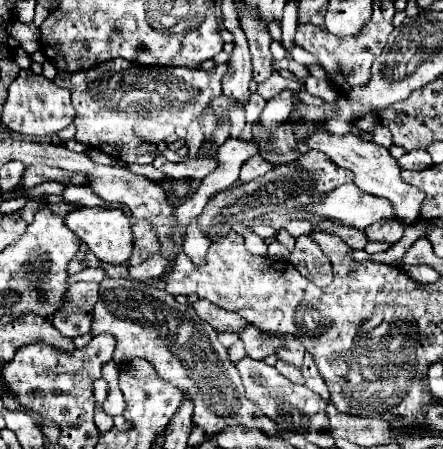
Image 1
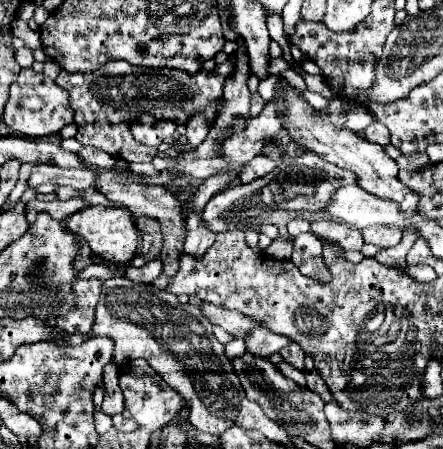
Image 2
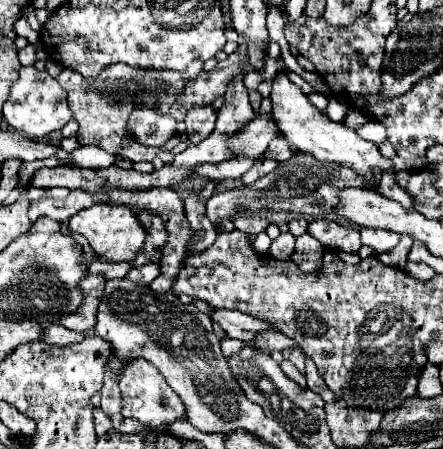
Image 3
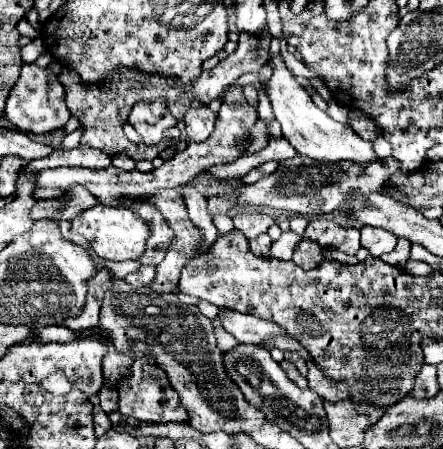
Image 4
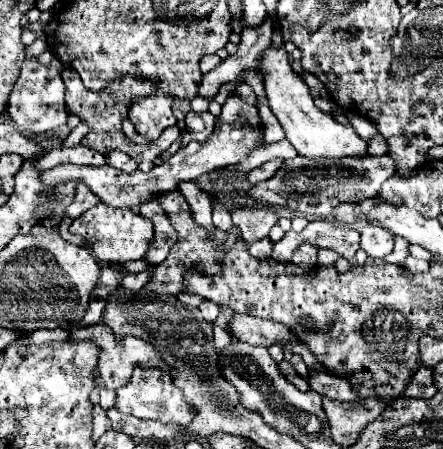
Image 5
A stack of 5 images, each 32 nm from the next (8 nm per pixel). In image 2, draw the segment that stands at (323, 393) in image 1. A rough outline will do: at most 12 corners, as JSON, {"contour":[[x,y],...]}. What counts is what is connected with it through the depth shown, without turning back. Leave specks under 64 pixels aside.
{"contour":[[312,356],[304,360],[306,386],[330,402],[330,390],[318,374]]}

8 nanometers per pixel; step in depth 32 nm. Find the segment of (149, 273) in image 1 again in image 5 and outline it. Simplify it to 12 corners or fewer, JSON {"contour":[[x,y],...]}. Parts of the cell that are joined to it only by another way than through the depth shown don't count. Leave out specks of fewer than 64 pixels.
{"contour":[[152,268],[126,274],[122,278],[124,286],[136,292],[136,288],[146,286],[152,276]]}

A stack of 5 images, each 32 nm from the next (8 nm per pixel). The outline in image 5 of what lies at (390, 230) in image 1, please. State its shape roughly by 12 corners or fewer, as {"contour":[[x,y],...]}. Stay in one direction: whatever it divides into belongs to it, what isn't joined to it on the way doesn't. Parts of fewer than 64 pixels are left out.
{"contour":[[364,226],[360,246],[368,256],[384,258],[394,248],[394,234]]}

